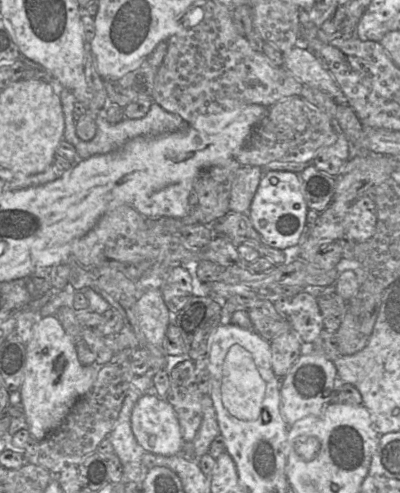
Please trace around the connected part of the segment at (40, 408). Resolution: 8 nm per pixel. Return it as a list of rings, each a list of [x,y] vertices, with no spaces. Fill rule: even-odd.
[[[55,315],[42,317],[35,322],[32,328],[32,337],[26,344],[25,377],[19,389],[30,434],[38,441],[42,441],[55,430],[74,403],[91,390],[98,376],[98,371],[98,366],[85,366],[79,361],[76,344]]]

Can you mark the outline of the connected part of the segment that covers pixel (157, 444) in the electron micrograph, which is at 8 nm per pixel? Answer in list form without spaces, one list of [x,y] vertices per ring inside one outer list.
[[[146,393],[135,404],[131,427],[138,443],[147,452],[174,456],[184,445],[175,410],[165,398]]]

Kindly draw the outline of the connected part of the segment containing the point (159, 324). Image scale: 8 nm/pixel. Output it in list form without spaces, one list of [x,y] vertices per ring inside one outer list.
[[[149,290],[137,302],[140,327],[150,343],[163,350],[164,337],[173,315],[165,304],[162,291]]]

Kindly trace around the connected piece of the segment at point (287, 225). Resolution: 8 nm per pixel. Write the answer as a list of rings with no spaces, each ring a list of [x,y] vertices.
[[[269,170],[264,172],[247,213],[267,245],[291,255],[296,253],[305,237],[308,210],[299,174],[292,171]]]

